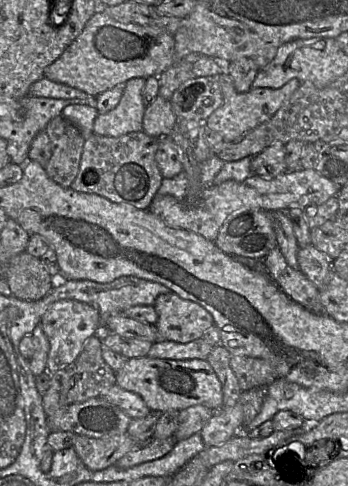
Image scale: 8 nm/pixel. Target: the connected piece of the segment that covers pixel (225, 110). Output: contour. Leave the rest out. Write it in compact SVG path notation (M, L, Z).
M292 79L280 89L251 88L246 93L238 93L231 82L219 83L223 103L206 120L206 125L222 136L223 141L234 141L260 124L268 121L289 100L302 82Z

